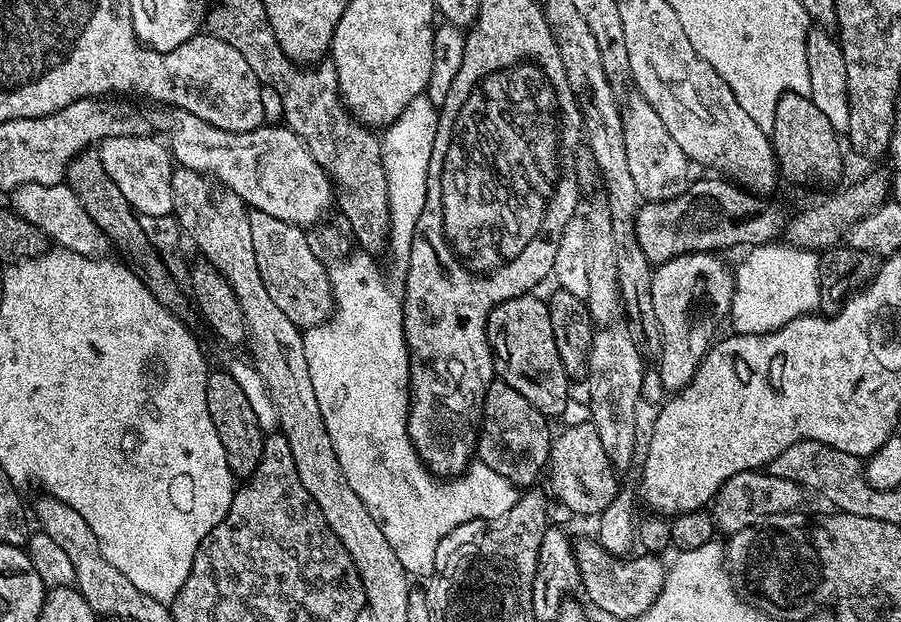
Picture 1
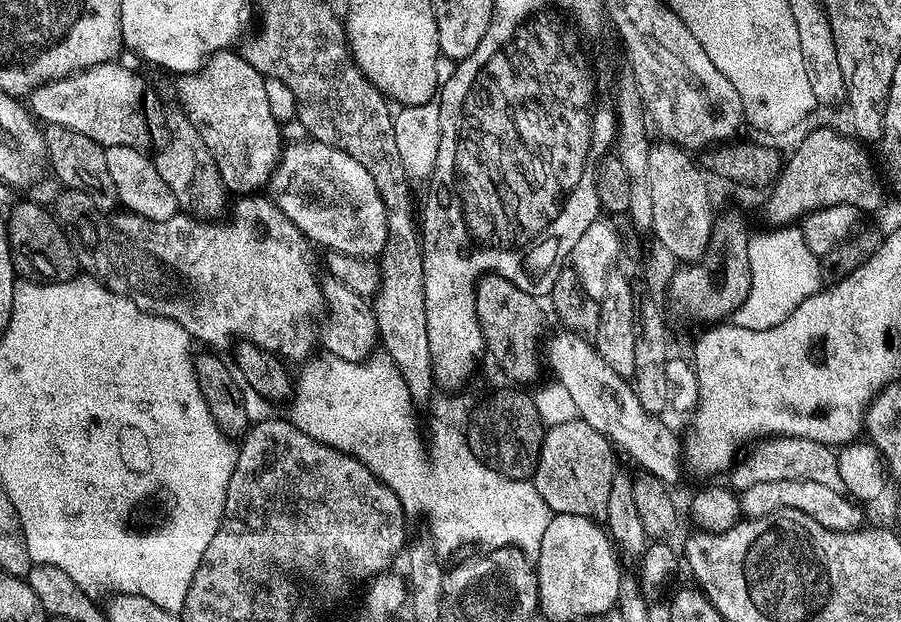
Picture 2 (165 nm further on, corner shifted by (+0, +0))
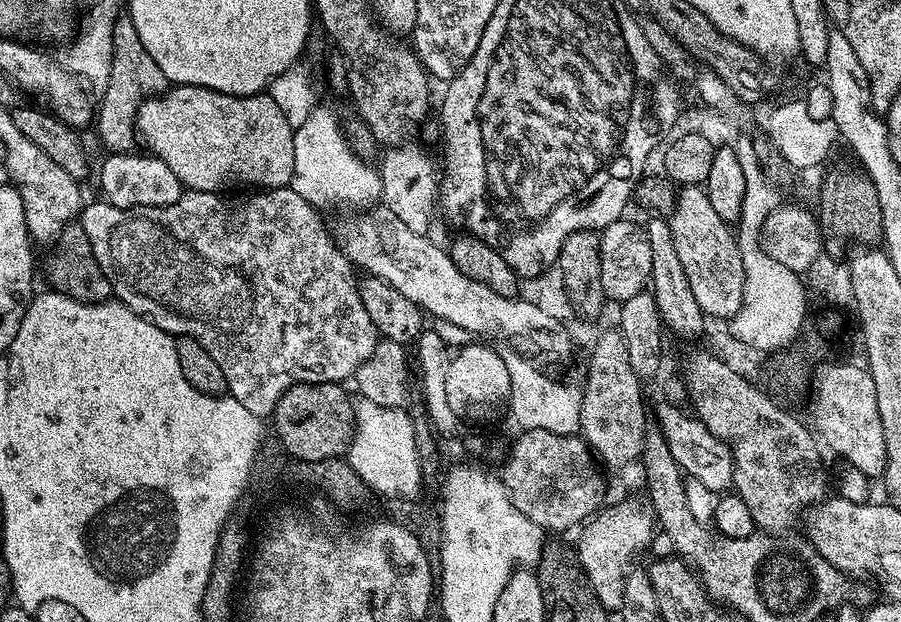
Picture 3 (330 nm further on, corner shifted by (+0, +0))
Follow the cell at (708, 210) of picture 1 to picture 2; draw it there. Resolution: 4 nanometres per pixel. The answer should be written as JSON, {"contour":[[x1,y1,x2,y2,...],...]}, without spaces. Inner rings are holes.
{"contour":[[816,128,812,132,808,133,799,144,798,148,793,152,790,158,787,157,785,164,783,165,781,172,774,182,772,189,771,189,771,196,768,200,768,212,770,215,774,216,775,220,773,220,777,225,780,226,788,226,794,223,797,223,800,219,807,216,816,210,824,209,826,207,831,207,833,205,852,205,857,208,859,213,866,214,866,212,876,212,878,211,884,200,884,187,883,181,881,177,878,175,876,177,876,172,872,166,872,162,867,154,867,152,863,149,865,148,858,140,854,139,853,137,846,137,838,132,836,132,832,128]]}

